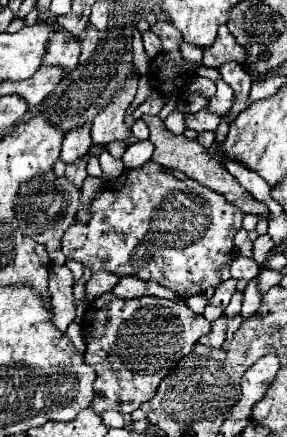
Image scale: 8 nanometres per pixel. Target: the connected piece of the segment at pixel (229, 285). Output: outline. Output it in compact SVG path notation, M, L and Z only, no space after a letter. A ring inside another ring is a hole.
M227 279L223 281L217 289L215 289L215 295L209 299L209 305L213 307L219 307L219 309L225 309L231 301L231 295L235 293L235 285L237 285L237 279Z

